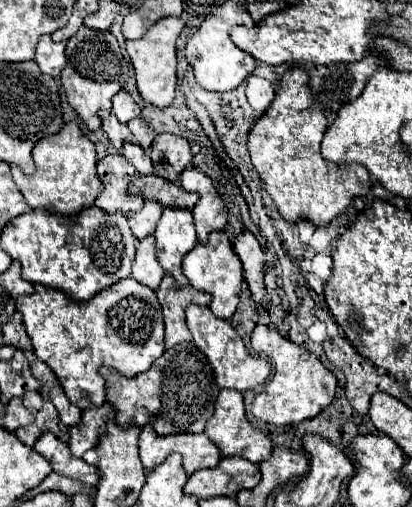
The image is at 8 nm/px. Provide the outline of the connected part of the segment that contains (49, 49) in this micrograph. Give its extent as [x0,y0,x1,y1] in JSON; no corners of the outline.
[34,35,66,79]

